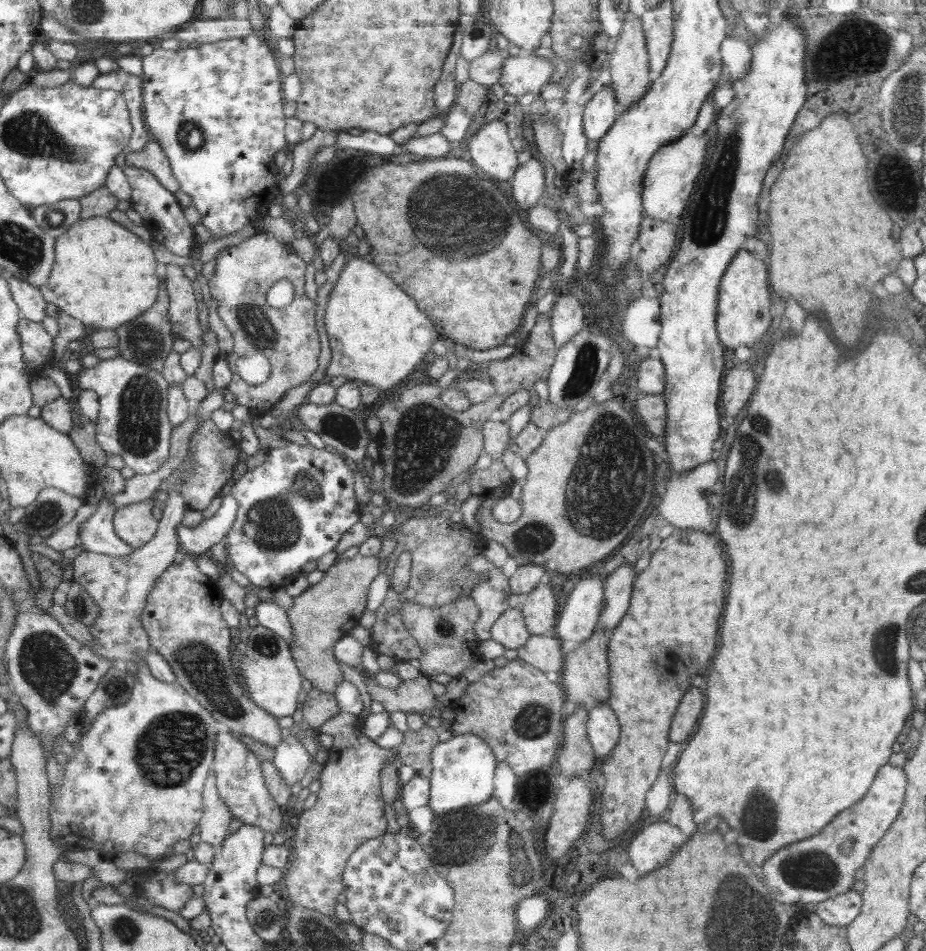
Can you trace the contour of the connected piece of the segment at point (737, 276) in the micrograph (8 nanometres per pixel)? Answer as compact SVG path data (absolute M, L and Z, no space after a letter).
M742 249L732 257L730 266L720 280L716 324L718 337L725 348L736 349L743 345L752 348L754 342L760 341L764 336L764 332L772 329L772 318L777 304L771 301L768 292L769 273L764 263L750 251Z

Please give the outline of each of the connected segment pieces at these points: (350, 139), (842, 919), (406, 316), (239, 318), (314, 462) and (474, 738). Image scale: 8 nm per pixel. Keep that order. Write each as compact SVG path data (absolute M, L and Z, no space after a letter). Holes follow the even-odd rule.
M374 130L364 131L361 135L350 135L347 131L337 131L337 148L353 148L375 154L394 155L400 153L400 145L390 135L380 134Z
M848 891L818 903L816 914L826 924L847 927L860 914L862 903L858 892Z
M359 256L348 263L339 263L337 273L324 312L324 326L332 349L325 376L344 376L349 381L388 390L419 366L440 336L416 302L369 258Z
M256 232L255 235L244 239L238 245L232 245L222 249L216 256L216 270L214 276L209 280L210 294L212 299L220 303L218 316L234 339L234 349L225 359L234 374L232 382L227 389L233 394L234 402L246 406L252 413L268 414L274 406L278 405L285 393L310 380L310 376L316 372L318 358L321 352L319 335L316 330L315 310L317 304L306 296L305 266L304 260L298 256L290 243L279 242L272 233ZM287 279L294 285L295 294L291 304L286 308L273 308L266 301L266 292L278 282ZM252 352L265 355L271 364L271 375L259 385L248 385L237 374L236 360Z
M289 442L286 447L270 450L266 461L247 470L231 487L238 503L237 515L226 533L226 553L229 565L242 572L256 586L284 587L302 574L302 567L310 561L335 550L340 537L359 521L360 503L354 496L354 474L342 457L318 449L313 445Z
M474 733L453 736L445 742L438 741L430 756L432 776L430 776L429 806L435 817L442 817L464 808L484 804L494 793L494 774L498 762L486 741Z

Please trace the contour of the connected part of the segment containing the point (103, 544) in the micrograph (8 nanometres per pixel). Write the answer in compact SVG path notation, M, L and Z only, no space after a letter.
M105 495L98 504L98 509L79 524L79 545L86 551L107 554L114 558L130 556L133 548L115 533L113 527L115 506L107 500Z

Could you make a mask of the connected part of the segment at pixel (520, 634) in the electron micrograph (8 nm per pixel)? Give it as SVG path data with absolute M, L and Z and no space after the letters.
M516 607L505 610L491 626L491 639L502 644L505 649L520 648L530 635L522 611Z

